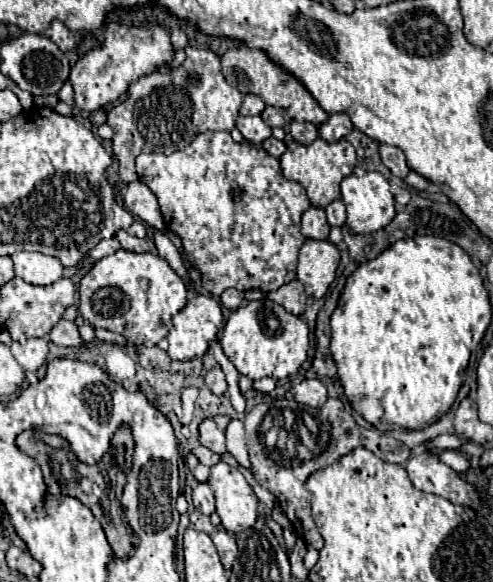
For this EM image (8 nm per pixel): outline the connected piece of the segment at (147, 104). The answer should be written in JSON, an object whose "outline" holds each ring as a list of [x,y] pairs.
{"outline":[[[186,47],[186,61],[172,69],[170,73],[150,73],[146,77],[140,77],[134,85],[128,89],[128,99],[124,103],[118,103],[108,111],[108,125],[114,129],[112,139],[112,151],[118,161],[118,175],[124,183],[132,183],[138,179],[134,169],[134,159],[144,153],[174,153],[176,149],[184,149],[194,141],[196,135],[212,129],[212,131],[232,131],[238,119],[238,109],[242,105],[244,95],[232,87],[222,71],[220,71],[220,59],[210,49],[196,49]]]}

